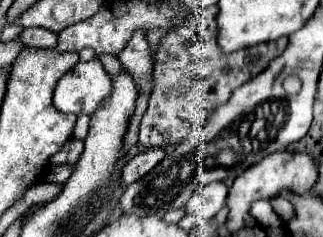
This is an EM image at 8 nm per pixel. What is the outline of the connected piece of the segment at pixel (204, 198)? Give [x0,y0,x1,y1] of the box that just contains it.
[184,181,228,221]

